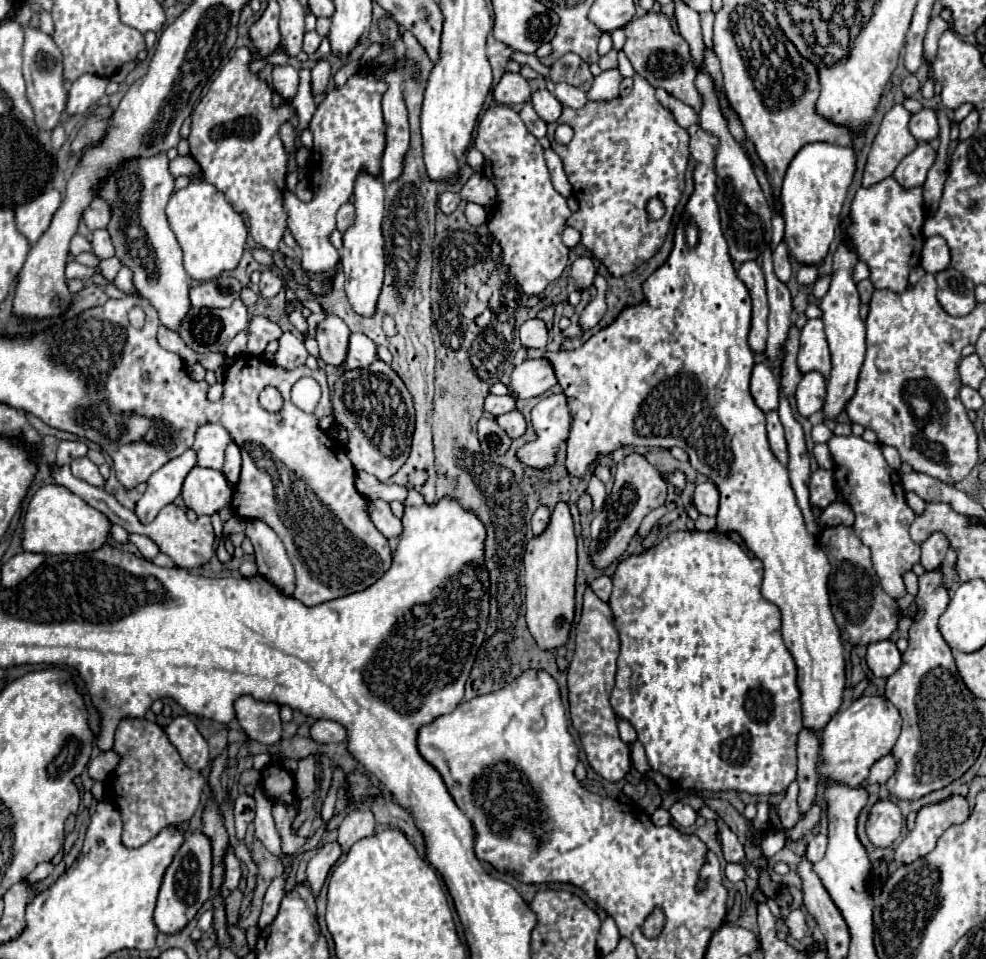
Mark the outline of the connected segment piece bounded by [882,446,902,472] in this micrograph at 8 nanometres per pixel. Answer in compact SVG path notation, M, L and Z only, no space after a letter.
M882 446L882 454L884 454L884 458L886 458L886 462L892 466L892 468L896 468L896 472L900 472L900 466L902 466L902 460L900 460L900 456L898 456L898 452L892 448L892 446Z

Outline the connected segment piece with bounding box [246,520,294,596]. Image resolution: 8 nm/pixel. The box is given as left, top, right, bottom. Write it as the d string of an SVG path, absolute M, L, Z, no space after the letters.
M248 520L246 522L246 536L254 546L258 574L266 580L272 580L284 596L294 594L294 566L286 556L282 540L276 532L264 524L262 520Z

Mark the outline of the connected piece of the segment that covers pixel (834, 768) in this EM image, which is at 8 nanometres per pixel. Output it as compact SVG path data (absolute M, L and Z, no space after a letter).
M860 696L848 710L840 710L824 728L820 738L820 780L860 786L868 778L870 766L890 754L902 730L902 718L896 706L884 696Z

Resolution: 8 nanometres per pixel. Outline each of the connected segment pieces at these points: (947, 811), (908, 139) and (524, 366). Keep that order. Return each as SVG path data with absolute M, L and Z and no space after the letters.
M952 796L940 804L922 806L916 818L914 830L898 844L894 860L900 864L910 864L930 850L934 850L936 840L952 826L960 824L970 816L968 802L964 796Z
M896 104L884 116L868 154L868 162L866 162L864 178L862 178L864 186L872 186L892 176L900 160L918 146L918 142L908 130L910 116L912 114L902 104Z
M526 360L512 370L508 390L516 398L534 398L544 394L556 382L558 380L548 360Z

